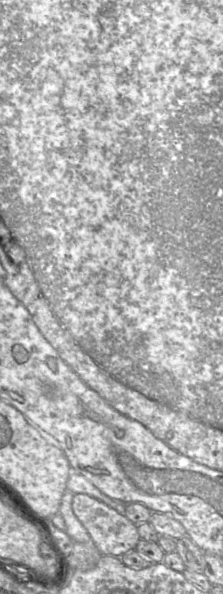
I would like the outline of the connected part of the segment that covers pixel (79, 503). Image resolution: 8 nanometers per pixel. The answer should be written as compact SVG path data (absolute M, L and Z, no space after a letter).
M75 494L72 509L102 555L121 557L136 548L140 540L138 526L104 502Z

